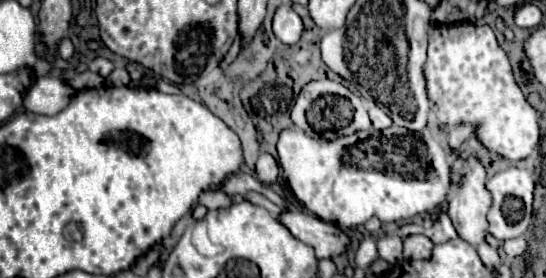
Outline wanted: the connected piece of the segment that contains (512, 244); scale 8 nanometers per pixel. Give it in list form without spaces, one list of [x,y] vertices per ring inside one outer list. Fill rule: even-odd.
[[[510,239],[510,241],[504,241],[504,251],[506,251],[506,255],[512,259],[512,257],[520,257],[520,255],[524,255],[526,251],[528,251],[528,243],[526,243],[526,239]]]

